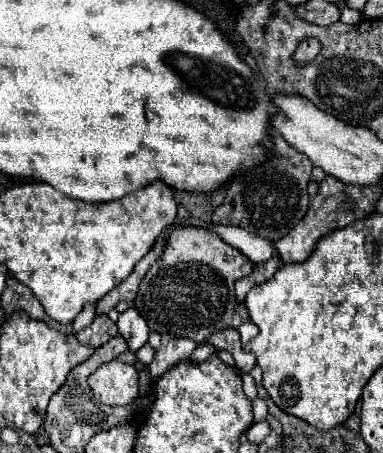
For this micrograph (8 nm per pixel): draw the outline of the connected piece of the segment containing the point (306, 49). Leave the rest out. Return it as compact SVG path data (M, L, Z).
M316 38L303 40L303 42L299 44L297 52L295 52L295 60L297 60L299 64L307 64L307 62L315 60L315 56L319 54L319 50L321 50L321 44L319 44L319 40Z

